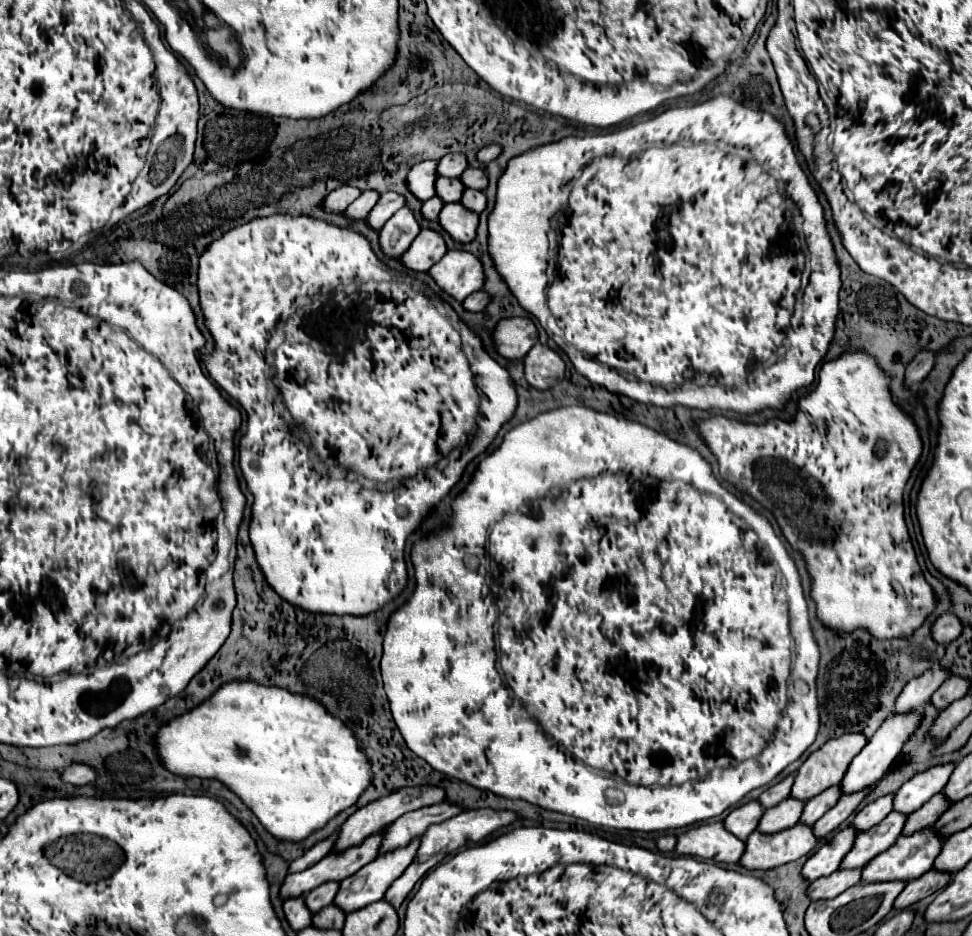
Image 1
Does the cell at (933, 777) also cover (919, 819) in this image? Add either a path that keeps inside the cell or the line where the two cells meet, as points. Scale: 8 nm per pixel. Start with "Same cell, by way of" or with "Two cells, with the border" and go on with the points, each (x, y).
Two cells, with the border (908, 815), (921, 808), (938, 792), (943, 792)

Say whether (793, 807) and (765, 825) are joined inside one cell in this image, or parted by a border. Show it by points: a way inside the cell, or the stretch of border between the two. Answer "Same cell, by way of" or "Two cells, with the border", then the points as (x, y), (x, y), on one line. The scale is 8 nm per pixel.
Same cell, by way of (781, 822)

